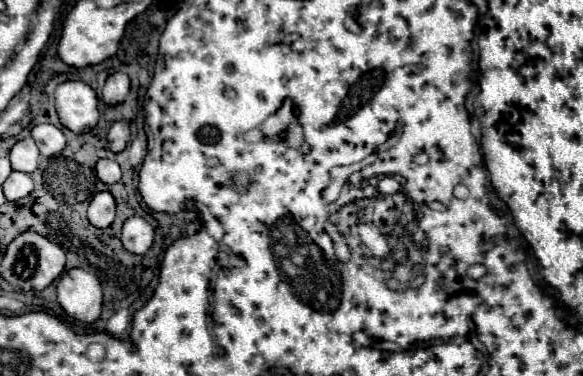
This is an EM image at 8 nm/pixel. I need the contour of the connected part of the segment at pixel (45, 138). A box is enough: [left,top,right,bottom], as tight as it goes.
[32,124,66,156]

